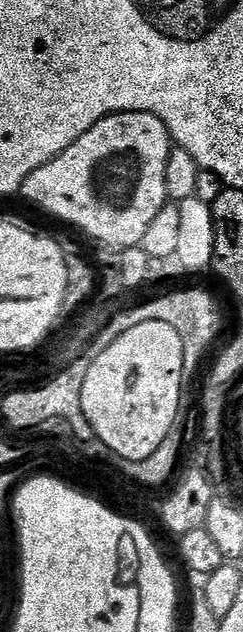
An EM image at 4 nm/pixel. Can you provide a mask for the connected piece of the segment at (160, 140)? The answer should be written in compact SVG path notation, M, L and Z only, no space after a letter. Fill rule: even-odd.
M139 112L108 114L106 118L99 120L87 132L83 132L83 136L79 136L79 140L75 140L75 144L71 144L71 148L59 152L59 156L55 156L55 160L43 164L43 168L35 168L35 172L31 172L31 176L27 176L27 180L21 186L19 194L20 197L25 197L31 205L38 206L41 210L46 210L51 217L58 218L61 222L70 222L71 225L78 226L83 233L90 234L97 241L97 244L100 244L102 247L123 251L132 246L140 246L143 235L146 234L147 227L151 224L151 220L155 220L155 216L159 216L159 212L167 204L167 162L170 151L171 139L167 128L163 124L163 120L159 120L150 114L140 114Z

